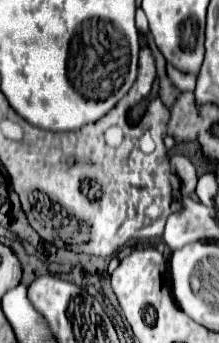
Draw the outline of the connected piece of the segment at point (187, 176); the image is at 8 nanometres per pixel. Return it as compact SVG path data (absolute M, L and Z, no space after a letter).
M174 154L170 158L170 168L180 178L181 195L185 197L193 194L196 189L198 176L194 164L190 162L190 158L186 158L182 154Z

